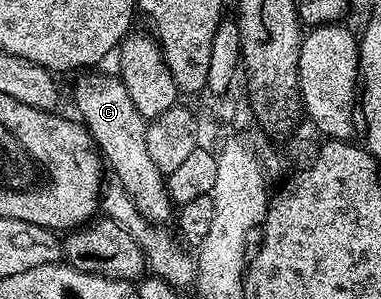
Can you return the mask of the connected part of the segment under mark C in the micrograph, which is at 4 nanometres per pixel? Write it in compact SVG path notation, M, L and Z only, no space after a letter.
M96 72L81 73L77 77L81 78L72 86L72 102L80 113L79 121L88 129L88 134L96 143L96 149L100 151L107 169L108 166L112 169L112 174L116 177L113 179L123 186L140 215L152 222L171 219L174 203L168 196L166 176L158 168L158 164L150 160L150 151L146 149L148 122L142 112L134 108L134 100L130 100L123 82L115 73L92 73Z

